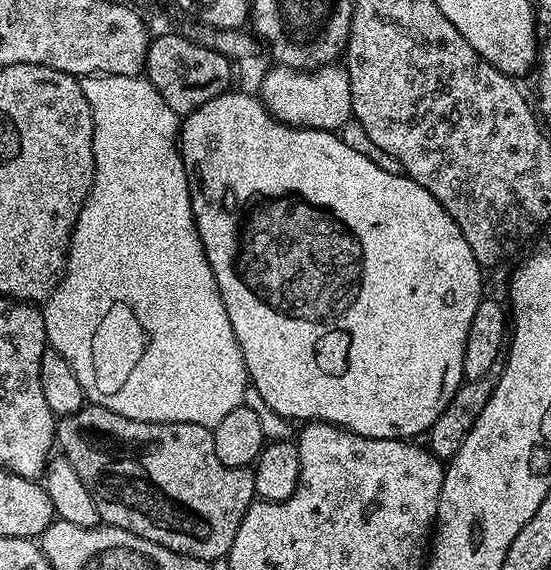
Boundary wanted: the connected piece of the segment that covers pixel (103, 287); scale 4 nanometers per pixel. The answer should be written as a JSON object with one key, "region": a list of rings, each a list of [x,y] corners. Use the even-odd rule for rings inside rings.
{"region":[[[93,74],[84,77],[82,84],[83,91],[85,92],[85,100],[89,100],[91,111],[93,112],[93,144],[91,147],[93,148],[93,160],[95,161],[95,175],[93,176],[91,190],[87,194],[85,201],[83,201],[83,207],[79,209],[75,226],[71,229],[71,243],[67,245],[67,266],[63,269],[63,278],[60,280],[58,288],[51,293],[45,305],[42,307],[43,319],[45,320],[45,332],[47,333],[47,345],[50,349],[56,350],[62,358],[69,360],[69,368],[73,368],[74,374],[77,375],[77,380],[81,380],[83,396],[88,403],[100,406],[101,408],[109,408],[109,412],[117,412],[129,420],[165,422],[168,424],[172,422],[188,422],[189,424],[201,424],[202,426],[213,428],[217,424],[221,424],[221,420],[225,420],[225,416],[229,416],[229,412],[233,412],[233,408],[244,405],[246,390],[249,387],[249,379],[247,369],[245,368],[243,353],[237,344],[237,336],[233,332],[233,324],[229,324],[229,312],[221,300],[221,292],[217,288],[217,280],[213,276],[213,268],[209,266],[209,260],[205,256],[205,248],[201,244],[201,236],[195,227],[195,217],[191,215],[191,188],[187,184],[187,170],[183,165],[180,147],[177,145],[177,139],[181,134],[180,115],[175,114],[173,108],[169,108],[169,104],[165,104],[165,100],[161,100],[161,92],[157,92],[157,88],[153,88],[153,84],[146,76]]]}

